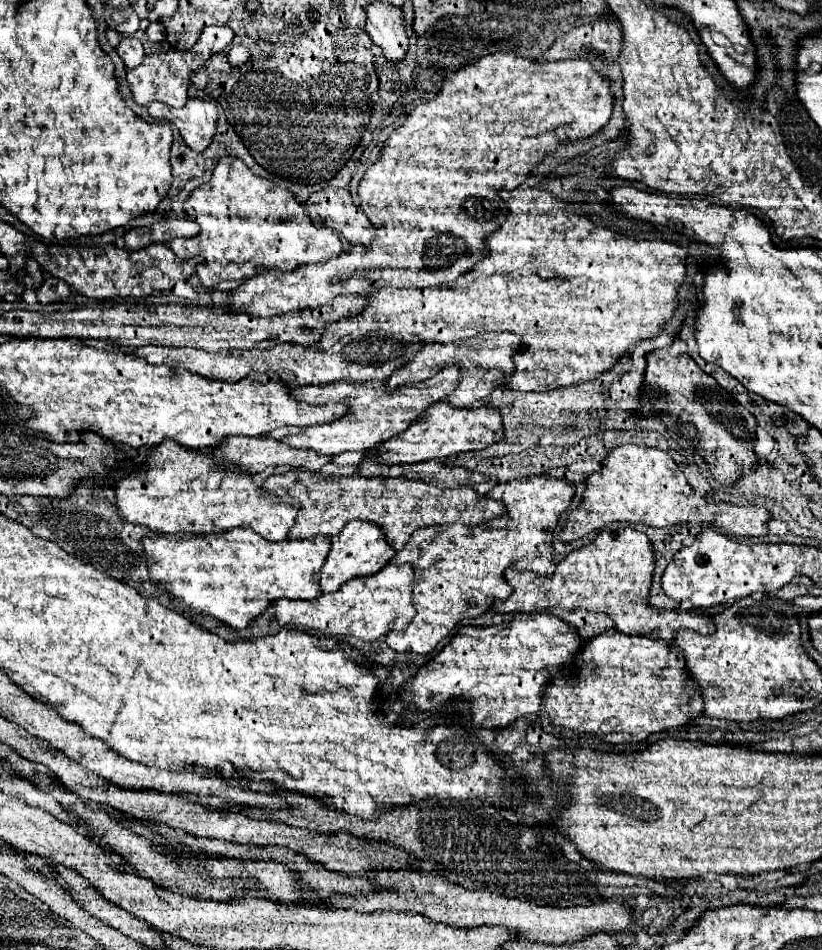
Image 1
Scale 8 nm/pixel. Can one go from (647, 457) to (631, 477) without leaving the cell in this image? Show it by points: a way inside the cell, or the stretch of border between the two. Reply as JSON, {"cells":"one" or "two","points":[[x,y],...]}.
{"cells":"one","points":[[640,467]]}

